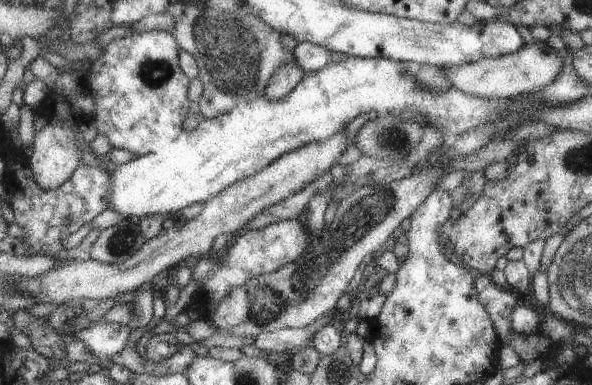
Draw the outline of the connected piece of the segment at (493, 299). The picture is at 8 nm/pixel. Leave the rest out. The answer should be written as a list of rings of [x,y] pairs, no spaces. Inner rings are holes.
[[[477,274],[475,278],[476,295],[483,306],[486,307],[488,317],[494,322],[496,334],[498,334],[500,345],[508,344],[509,337],[506,336],[506,328],[510,326],[510,314],[518,300],[512,292],[494,286],[488,280],[488,274]]]

